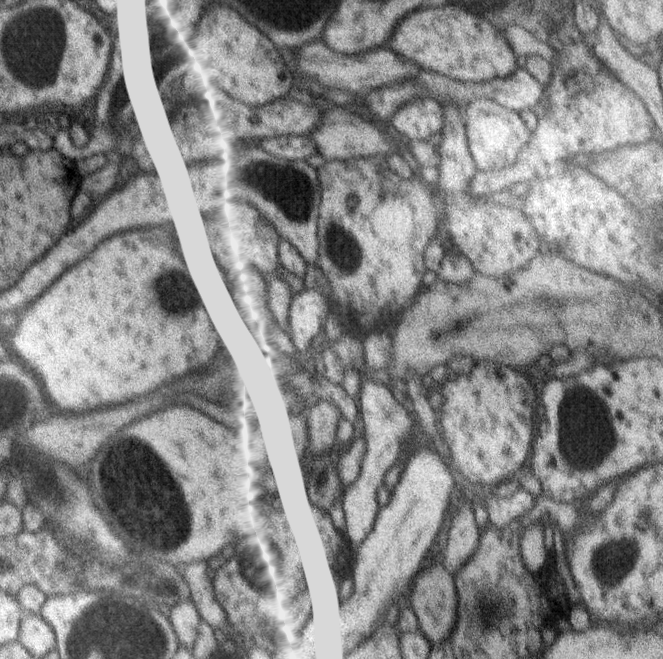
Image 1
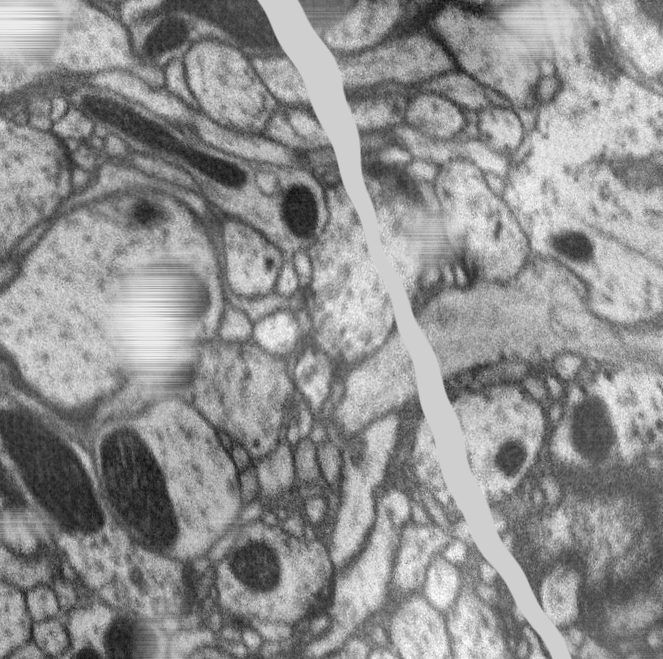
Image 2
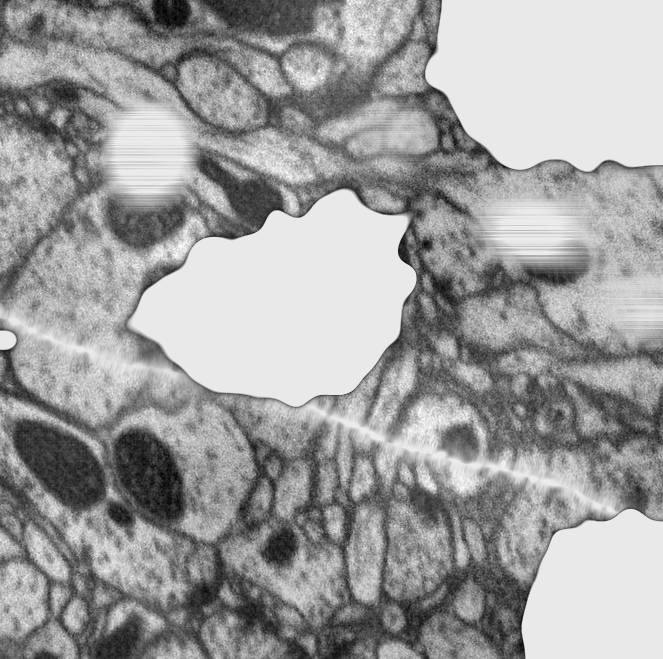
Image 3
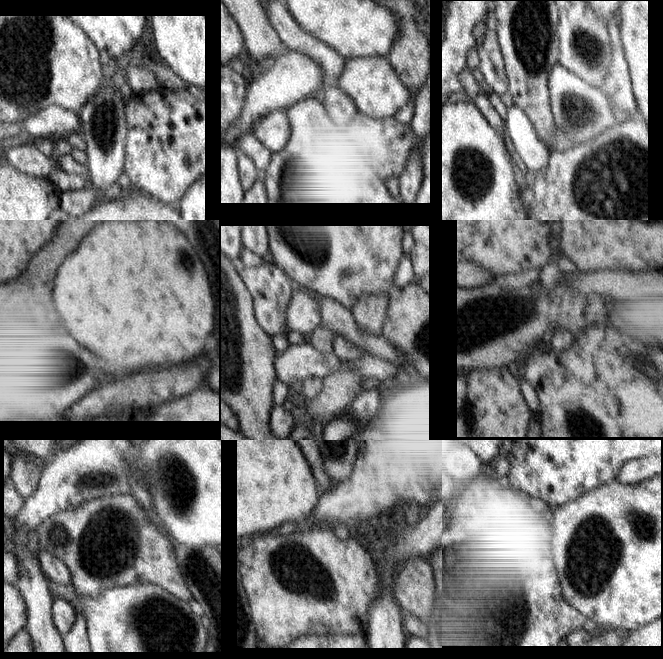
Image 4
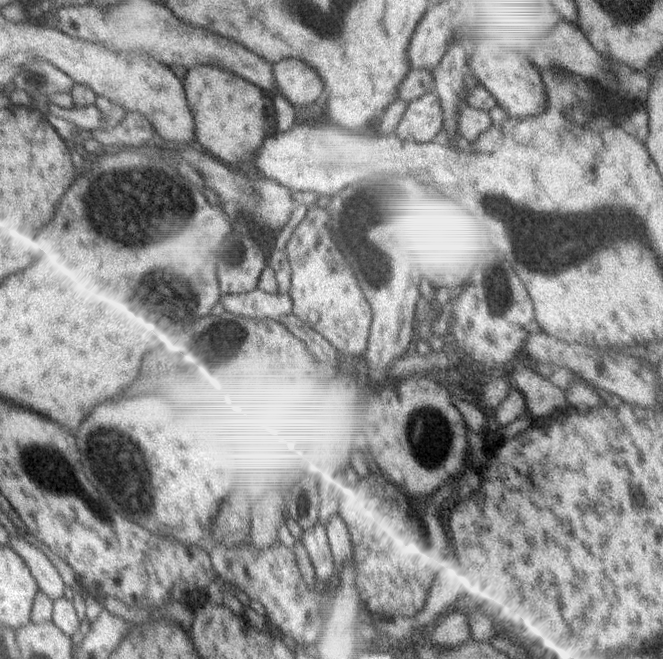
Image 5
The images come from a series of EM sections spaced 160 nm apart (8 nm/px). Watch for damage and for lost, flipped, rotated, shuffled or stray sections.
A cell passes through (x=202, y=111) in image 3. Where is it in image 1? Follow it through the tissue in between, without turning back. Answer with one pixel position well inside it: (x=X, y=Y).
(x=240, y=59)

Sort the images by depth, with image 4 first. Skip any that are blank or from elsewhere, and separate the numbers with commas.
4, 1, 2, 3, 5

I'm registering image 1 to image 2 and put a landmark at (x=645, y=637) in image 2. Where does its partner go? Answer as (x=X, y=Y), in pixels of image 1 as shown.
(x=652, y=611)

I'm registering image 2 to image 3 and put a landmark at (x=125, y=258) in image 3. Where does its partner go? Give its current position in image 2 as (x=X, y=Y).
(x=114, y=253)

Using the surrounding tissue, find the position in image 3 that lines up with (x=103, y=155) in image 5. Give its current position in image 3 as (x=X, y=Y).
(x=100, y=157)

